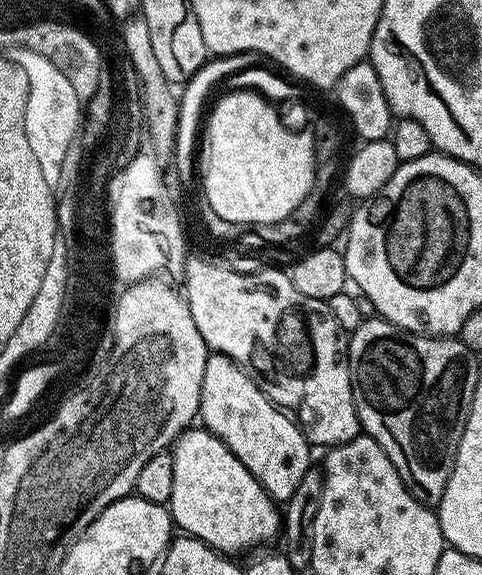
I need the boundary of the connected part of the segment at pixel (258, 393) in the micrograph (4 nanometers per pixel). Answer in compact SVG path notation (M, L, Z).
M207 355L198 416L201 427L228 445L274 501L285 502L296 494L300 478L312 466L312 445L301 427L262 393L260 385L236 360Z

